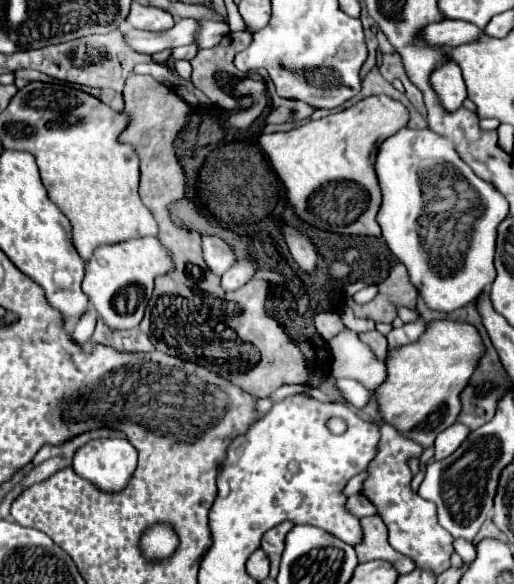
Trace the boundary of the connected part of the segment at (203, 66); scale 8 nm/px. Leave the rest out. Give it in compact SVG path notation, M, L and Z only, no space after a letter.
M229 32L227 36L223 36L223 40L209 48L209 50L199 50L197 56L191 60L193 66L193 74L191 80L195 80L195 84L205 84L209 86L209 90L213 88L213 70L215 72L229 72L237 78L241 78L241 72L233 66L233 56L241 50L245 50L251 44L253 36L249 32Z

